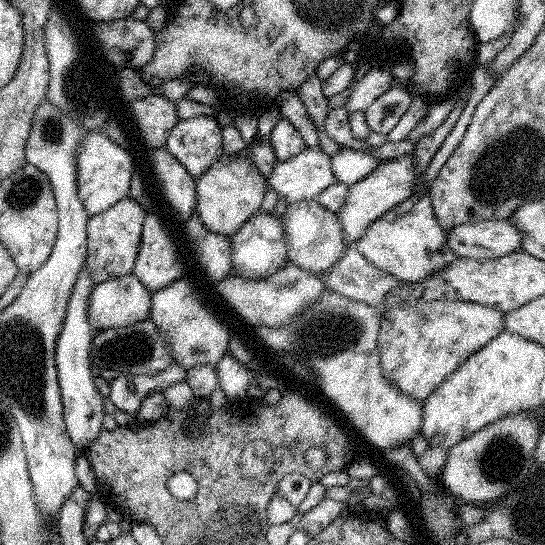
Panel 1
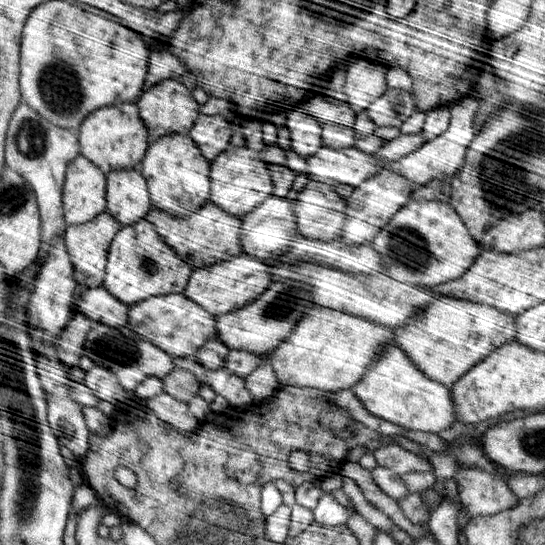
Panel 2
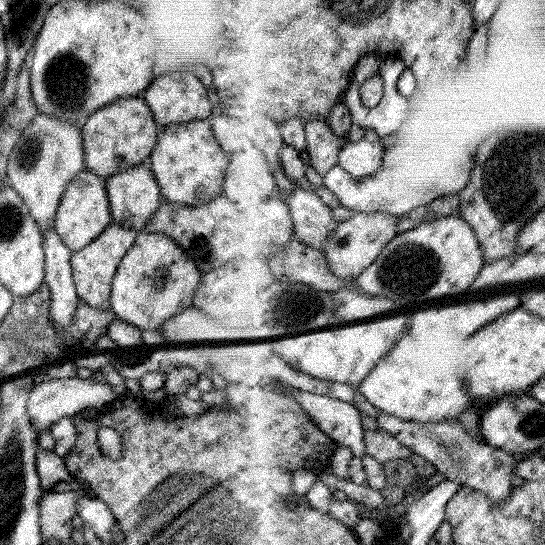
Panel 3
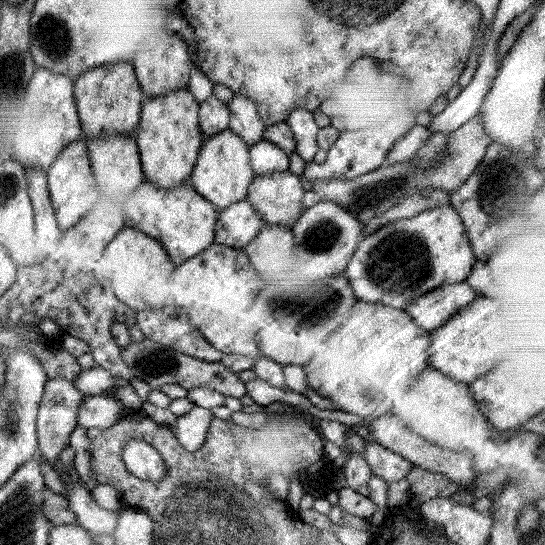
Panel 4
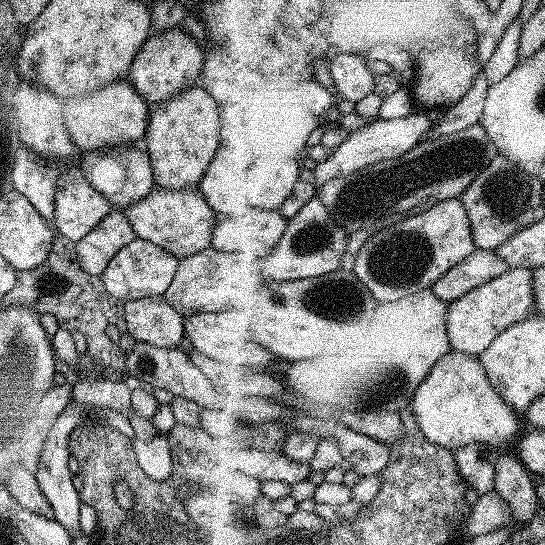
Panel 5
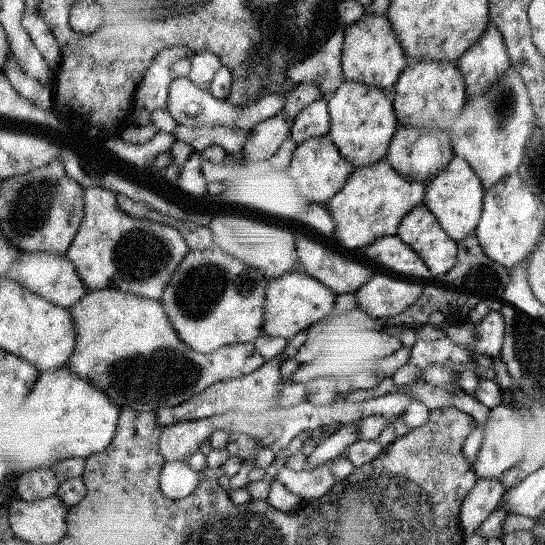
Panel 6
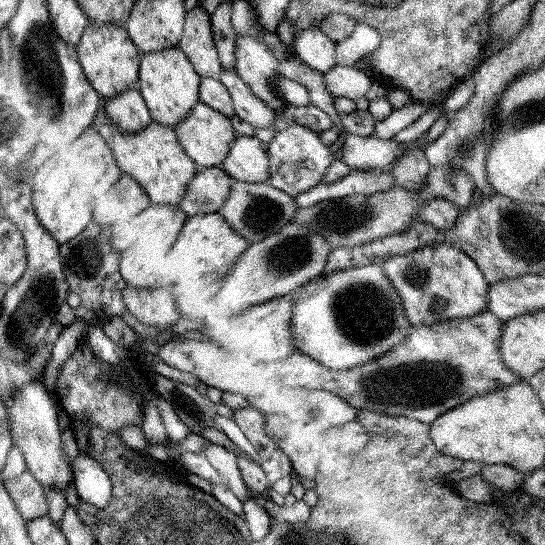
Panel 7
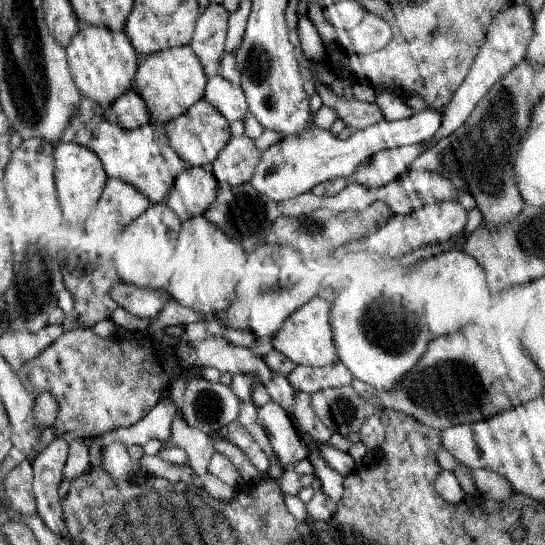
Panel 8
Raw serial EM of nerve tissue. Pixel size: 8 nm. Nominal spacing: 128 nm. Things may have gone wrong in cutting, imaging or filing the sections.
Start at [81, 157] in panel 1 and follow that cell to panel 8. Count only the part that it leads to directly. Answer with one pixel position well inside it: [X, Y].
[80, 177]

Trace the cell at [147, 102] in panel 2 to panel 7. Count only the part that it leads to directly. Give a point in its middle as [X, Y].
[151, 26]

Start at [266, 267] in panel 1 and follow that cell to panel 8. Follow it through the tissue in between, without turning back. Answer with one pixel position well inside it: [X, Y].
[194, 190]

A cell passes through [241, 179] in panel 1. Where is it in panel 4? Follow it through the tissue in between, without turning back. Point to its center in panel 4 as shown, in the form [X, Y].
[223, 172]

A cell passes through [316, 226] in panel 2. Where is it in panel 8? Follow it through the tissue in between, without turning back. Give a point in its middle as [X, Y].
[235, 163]

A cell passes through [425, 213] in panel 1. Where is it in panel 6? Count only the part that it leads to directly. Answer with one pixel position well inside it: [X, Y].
[108, 250]

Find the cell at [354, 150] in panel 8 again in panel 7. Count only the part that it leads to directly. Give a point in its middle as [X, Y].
[298, 155]

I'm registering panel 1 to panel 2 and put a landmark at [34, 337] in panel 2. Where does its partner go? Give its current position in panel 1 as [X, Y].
[54, 338]

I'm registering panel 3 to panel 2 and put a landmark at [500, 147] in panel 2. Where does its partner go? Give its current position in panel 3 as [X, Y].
[501, 134]

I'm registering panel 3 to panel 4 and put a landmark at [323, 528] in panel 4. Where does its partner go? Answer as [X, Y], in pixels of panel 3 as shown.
[305, 507]

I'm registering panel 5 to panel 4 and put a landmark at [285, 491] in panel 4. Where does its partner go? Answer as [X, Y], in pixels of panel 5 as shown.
[240, 502]

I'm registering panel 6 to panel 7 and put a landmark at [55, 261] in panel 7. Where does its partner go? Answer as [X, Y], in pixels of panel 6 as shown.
[505, 278]

